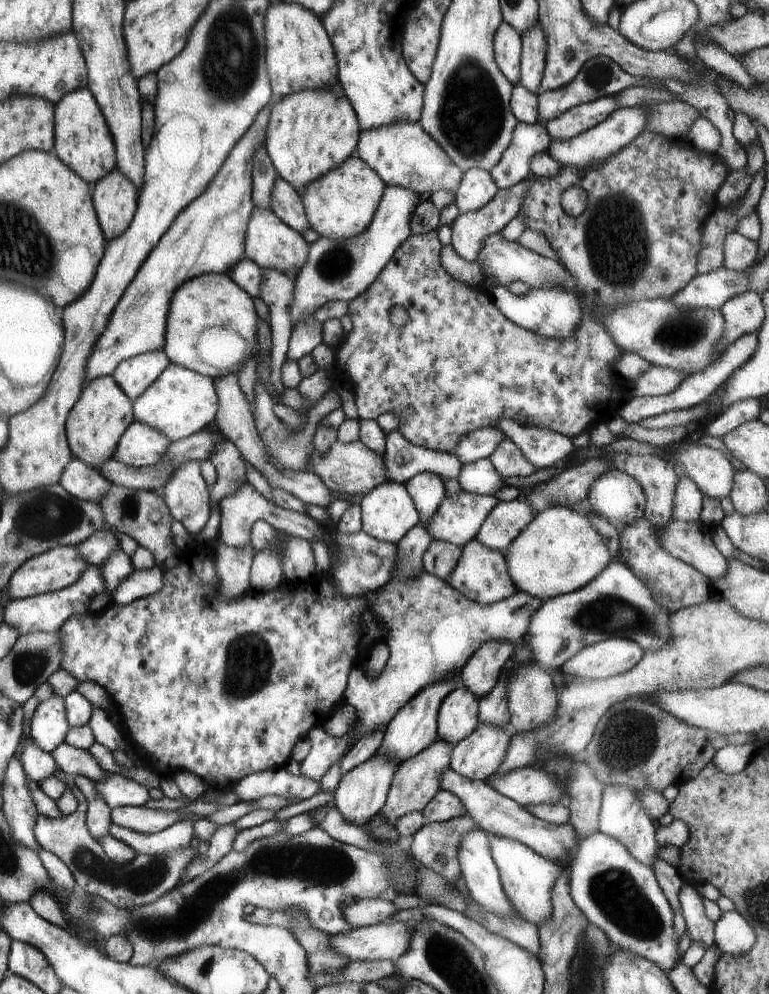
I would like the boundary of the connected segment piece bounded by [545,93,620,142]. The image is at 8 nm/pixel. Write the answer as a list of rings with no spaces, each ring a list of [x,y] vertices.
[[[618,93],[566,109],[558,116],[550,118],[550,122],[546,122],[546,132],[550,134],[551,140],[558,142],[578,136],[580,132],[600,124],[620,108],[616,96]]]

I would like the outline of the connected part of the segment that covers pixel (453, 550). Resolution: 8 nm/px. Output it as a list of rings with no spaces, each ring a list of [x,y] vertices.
[[[434,540],[428,544],[422,556],[422,568],[428,574],[446,580],[454,572],[461,555],[461,548],[444,540]]]

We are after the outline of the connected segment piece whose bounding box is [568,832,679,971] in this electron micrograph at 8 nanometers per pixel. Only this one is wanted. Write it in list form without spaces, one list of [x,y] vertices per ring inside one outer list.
[[[600,832],[584,838],[568,871],[572,900],[589,922],[603,929],[611,944],[640,954],[665,971],[679,963],[676,958],[679,940],[674,932],[672,906],[652,869],[634,860],[618,839]]]

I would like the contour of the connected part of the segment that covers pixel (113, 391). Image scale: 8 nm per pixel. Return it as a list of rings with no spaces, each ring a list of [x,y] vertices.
[[[104,375],[88,382],[66,421],[66,438],[74,458],[92,468],[112,460],[118,441],[134,420],[132,401],[118,386],[112,375]]]

